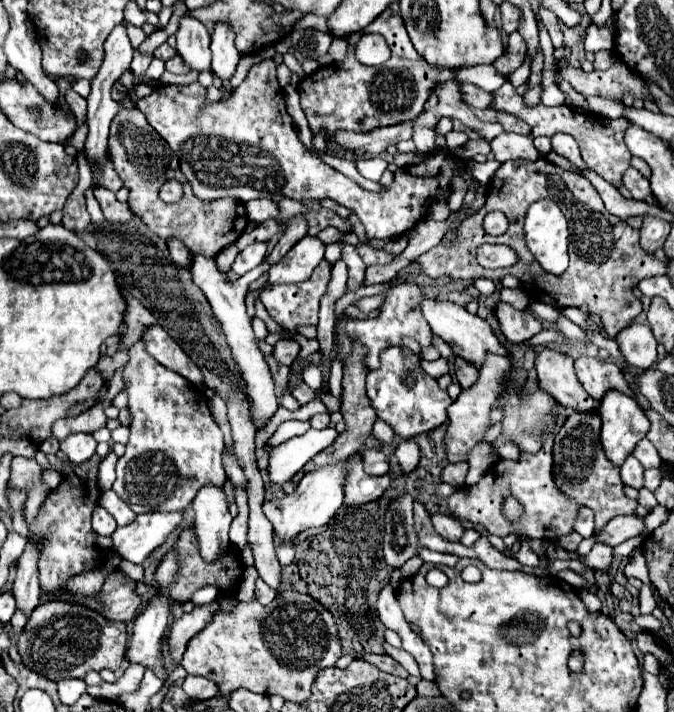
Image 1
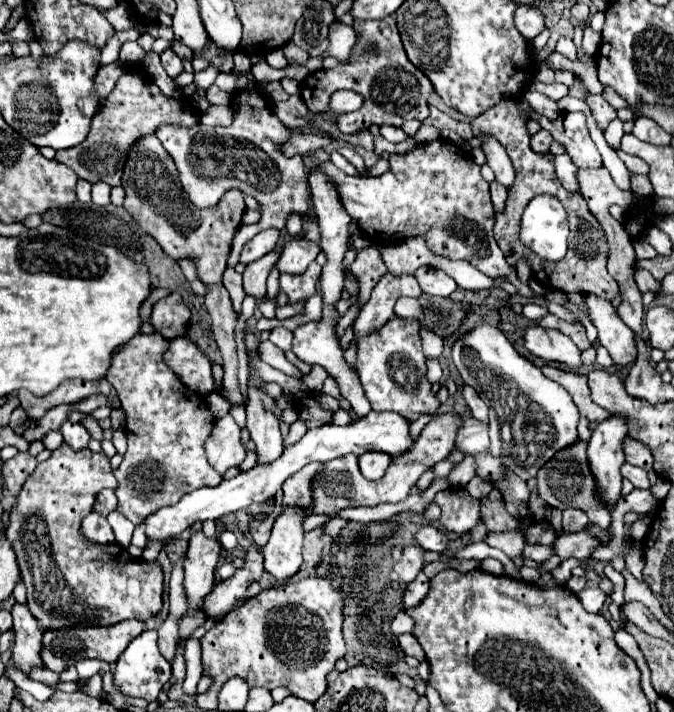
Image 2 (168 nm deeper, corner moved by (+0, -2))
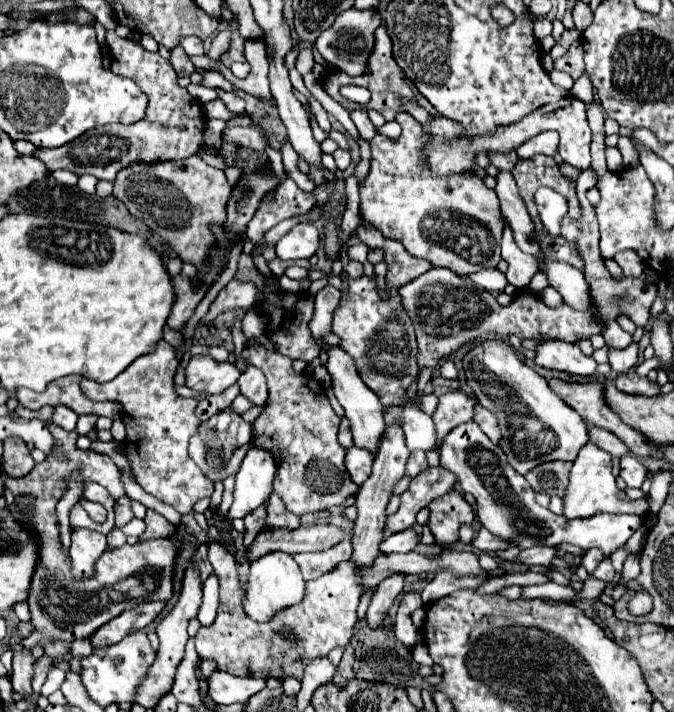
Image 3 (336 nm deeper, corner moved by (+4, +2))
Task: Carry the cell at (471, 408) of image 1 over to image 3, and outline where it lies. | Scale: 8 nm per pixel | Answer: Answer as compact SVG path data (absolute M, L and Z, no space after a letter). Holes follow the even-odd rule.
M411 452L409 462L407 462L407 474L409 476L417 476L427 468L429 468L429 464L425 460L425 452Z

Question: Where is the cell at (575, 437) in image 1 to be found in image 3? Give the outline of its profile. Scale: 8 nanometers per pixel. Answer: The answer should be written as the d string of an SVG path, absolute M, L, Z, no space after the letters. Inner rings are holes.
M561 460L545 462L533 468L531 472L527 472L525 480L535 492L563 498L569 486L569 470L571 470L571 462L561 462Z

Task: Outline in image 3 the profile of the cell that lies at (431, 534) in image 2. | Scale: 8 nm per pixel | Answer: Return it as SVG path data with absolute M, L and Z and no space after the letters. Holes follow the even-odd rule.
M409 528L409 530L401 530L393 536L389 536L387 540L381 542L381 552L383 554L391 554L391 552L411 552L415 550L415 546L419 544L419 534Z

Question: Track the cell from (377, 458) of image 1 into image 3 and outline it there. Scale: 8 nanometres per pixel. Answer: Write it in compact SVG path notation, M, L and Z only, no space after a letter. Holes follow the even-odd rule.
M351 446L347 450L345 468L355 484L363 484L371 476L371 466L373 466L371 452L365 452L365 448L357 448L357 446Z

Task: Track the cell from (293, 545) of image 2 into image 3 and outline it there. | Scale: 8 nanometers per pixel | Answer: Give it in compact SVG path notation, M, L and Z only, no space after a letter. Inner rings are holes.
M269 552L269 554L261 556L259 560L251 562L251 572L249 572L249 582L247 582L247 598L245 598L245 612L257 622L265 622L277 610L301 602L303 590L305 590L305 580L303 580L301 570L297 568L297 562L293 560L293 556L289 556L285 552Z

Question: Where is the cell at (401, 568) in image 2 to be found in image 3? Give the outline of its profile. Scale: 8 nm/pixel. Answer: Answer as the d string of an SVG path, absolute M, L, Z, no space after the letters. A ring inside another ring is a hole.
M393 574L377 586L377 592L375 592L371 606L367 610L367 622L371 628L377 628L383 624L383 618L385 618L387 610L391 608L395 596L403 590L403 580L405 580L403 574Z

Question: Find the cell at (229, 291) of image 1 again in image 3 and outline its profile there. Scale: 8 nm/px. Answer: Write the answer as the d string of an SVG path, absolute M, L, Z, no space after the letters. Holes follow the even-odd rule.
M251 446L241 462L237 472L237 484L233 492L233 506L228 511L227 519L243 518L257 506L261 506L271 496L271 484L277 474L275 460L265 448Z

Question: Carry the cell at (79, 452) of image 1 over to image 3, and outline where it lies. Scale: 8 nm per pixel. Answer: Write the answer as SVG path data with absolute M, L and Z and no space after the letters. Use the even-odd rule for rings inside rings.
M55 406L55 414L53 414L51 420L65 430L75 430L77 428L77 414L67 406Z

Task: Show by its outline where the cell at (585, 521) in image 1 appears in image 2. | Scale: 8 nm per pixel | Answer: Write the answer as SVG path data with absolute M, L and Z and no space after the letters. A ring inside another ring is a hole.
M567 508L563 510L563 524L569 524L569 528L583 528L583 524L587 524L587 514L583 510L577 508Z

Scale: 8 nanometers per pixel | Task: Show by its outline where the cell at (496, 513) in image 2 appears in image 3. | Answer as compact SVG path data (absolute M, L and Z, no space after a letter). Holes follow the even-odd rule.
M481 528L477 538L469 546L477 548L481 552L497 552L497 550L506 550L515 545L510 541L497 540L497 536L493 536L491 532L485 532L485 528Z

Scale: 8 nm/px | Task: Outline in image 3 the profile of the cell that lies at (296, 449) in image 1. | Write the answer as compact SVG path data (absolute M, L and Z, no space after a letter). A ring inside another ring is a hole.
M413 406L385 408L385 424L389 426L395 422L401 424L409 450L429 450L435 446L435 426L425 412Z

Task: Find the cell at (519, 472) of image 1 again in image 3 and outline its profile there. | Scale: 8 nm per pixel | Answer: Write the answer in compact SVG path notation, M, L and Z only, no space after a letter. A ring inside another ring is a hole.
M451 490L445 496L431 500L429 510L431 510L431 516L429 516L431 534L443 544L457 542L459 524L461 522L471 524L475 520L475 512L471 510L471 506L463 500L463 496L457 490Z

